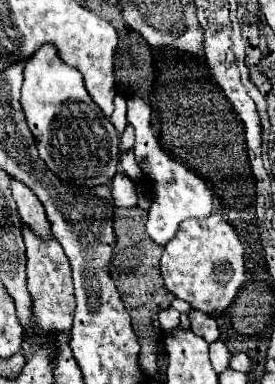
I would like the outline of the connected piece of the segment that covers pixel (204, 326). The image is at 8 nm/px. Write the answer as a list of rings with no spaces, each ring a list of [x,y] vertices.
[[[191,310],[187,316],[189,316],[189,322],[191,322],[191,330],[195,334],[199,334],[201,338],[205,338],[209,344],[219,338],[217,322],[211,316],[207,316],[203,312],[197,312],[197,310]]]

